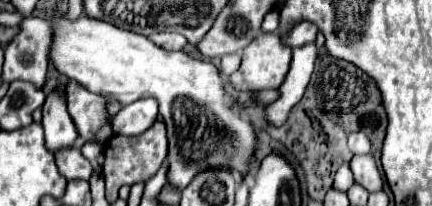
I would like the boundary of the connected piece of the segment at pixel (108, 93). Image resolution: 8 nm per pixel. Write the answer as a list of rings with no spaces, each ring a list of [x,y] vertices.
[[[79,16],[75,22],[67,18],[53,20],[53,44],[49,50],[55,68],[65,74],[69,80],[77,80],[87,90],[105,96],[107,100],[121,102],[123,106],[135,102],[139,98],[155,98],[159,102],[159,114],[167,124],[167,138],[169,138],[169,152],[167,152],[167,182],[173,188],[183,190],[199,172],[205,170],[229,170],[231,174],[239,174],[241,178],[247,176],[251,168],[251,158],[257,150],[257,136],[255,128],[249,120],[241,118],[241,112],[235,110],[225,98],[227,90],[221,84],[219,70],[209,60],[193,58],[185,52],[169,52],[155,46],[149,38],[121,30],[109,22],[93,20],[87,16]]]

